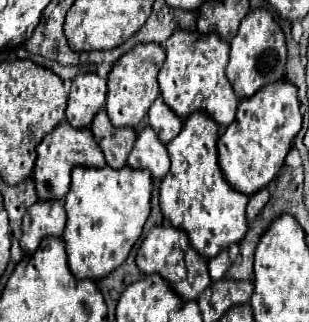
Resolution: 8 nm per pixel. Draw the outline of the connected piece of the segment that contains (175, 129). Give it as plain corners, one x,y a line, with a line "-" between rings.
158,97
148,111
148,125
158,133
162,143
168,143
180,133
182,119
172,113
172,109
162,101
162,97

